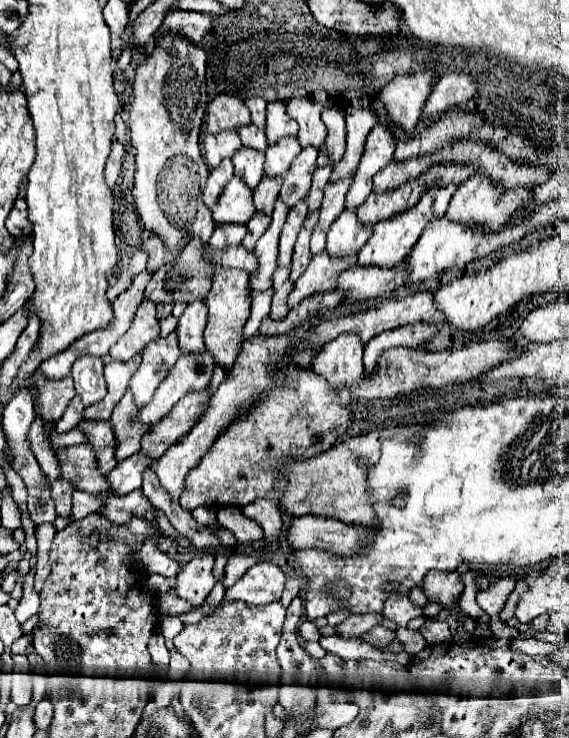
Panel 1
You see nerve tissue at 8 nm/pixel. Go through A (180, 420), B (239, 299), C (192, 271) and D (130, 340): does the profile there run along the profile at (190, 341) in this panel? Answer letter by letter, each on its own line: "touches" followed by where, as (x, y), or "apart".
A: apart
B: touches (206, 323)
C: touches (195, 299)
D: apart

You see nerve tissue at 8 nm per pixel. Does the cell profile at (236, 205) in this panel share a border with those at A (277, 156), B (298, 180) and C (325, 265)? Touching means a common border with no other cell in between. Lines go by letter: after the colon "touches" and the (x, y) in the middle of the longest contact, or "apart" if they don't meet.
A: apart
B: apart
C: apart

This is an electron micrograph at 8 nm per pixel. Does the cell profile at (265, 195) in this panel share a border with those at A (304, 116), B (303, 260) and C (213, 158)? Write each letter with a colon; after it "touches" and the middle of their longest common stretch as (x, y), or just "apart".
A: apart
B: apart
C: apart

